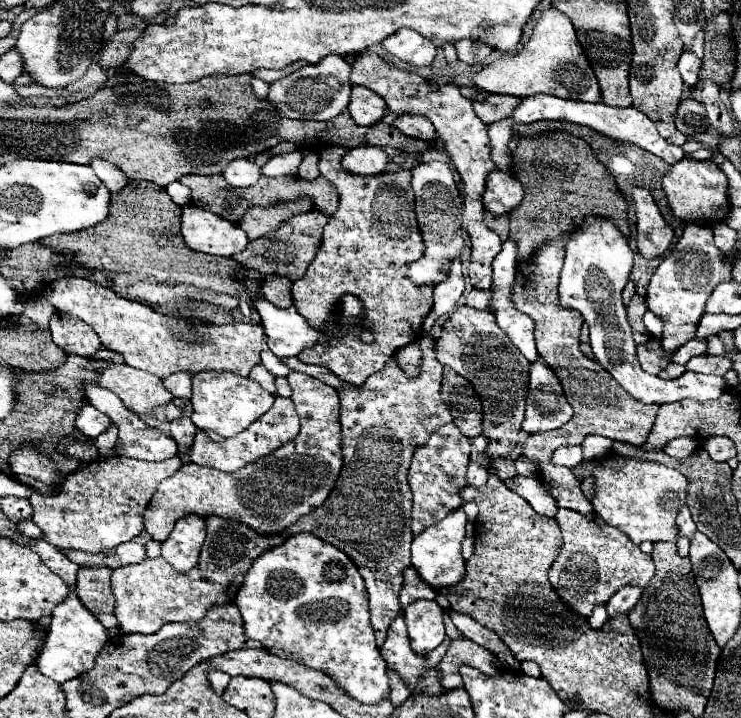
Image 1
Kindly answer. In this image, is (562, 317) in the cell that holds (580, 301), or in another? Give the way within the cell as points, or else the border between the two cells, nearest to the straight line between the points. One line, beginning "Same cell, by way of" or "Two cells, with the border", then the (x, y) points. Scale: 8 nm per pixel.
Two cells, with the border (569, 235), (570, 239), (566, 246), (563, 268), (560, 274), (558, 296), (560, 302), (565, 307), (575, 309), (575, 311), (581, 313), (584, 324)

